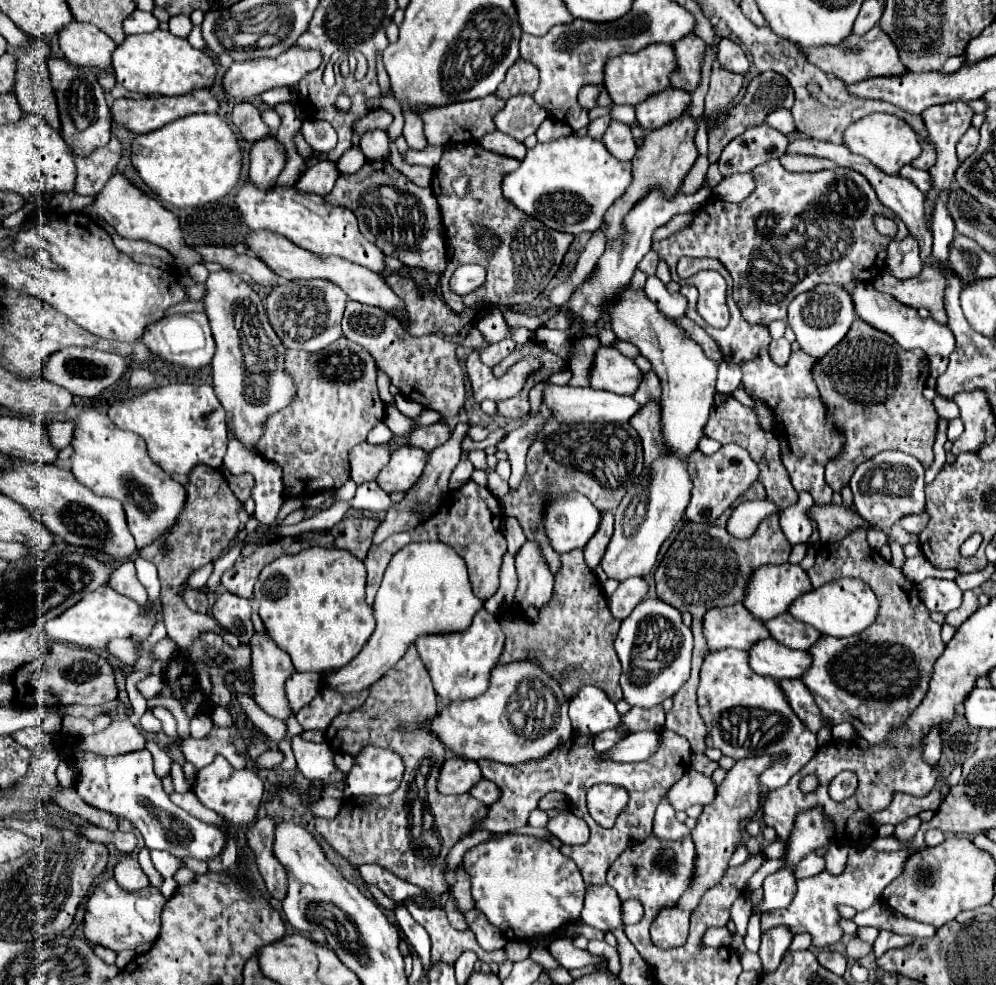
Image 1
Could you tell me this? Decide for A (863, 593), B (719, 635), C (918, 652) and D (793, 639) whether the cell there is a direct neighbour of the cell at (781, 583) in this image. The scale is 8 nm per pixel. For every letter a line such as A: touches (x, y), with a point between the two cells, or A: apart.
A: touches (798, 598)
B: touches (753, 613)
C: touches (809, 579)
D: touches (776, 615)

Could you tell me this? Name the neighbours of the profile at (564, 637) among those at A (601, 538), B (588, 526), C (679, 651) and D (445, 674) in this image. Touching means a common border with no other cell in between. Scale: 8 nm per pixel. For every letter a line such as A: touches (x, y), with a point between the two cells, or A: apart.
A: touches (585, 560)
B: touches (571, 550)
C: touches (619, 660)
D: touches (504, 640)

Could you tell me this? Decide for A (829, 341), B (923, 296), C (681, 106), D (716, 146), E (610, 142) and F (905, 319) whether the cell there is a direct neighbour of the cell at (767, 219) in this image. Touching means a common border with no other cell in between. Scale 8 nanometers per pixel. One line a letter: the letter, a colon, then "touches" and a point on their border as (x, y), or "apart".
A: touches (811, 289)
B: touches (877, 275)
C: apart
D: apart
E: apart
F: touches (859, 281)

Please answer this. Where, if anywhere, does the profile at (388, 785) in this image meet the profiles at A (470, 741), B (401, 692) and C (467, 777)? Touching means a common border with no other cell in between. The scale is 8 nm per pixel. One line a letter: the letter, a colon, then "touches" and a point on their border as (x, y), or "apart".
A: apart
B: touches (401, 776)
C: apart

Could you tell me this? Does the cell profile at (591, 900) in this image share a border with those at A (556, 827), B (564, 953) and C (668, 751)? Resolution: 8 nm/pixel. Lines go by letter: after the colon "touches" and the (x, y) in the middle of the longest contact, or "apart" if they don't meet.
A: apart
B: apart
C: touches (597, 886)

